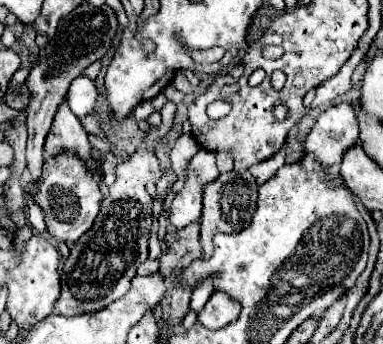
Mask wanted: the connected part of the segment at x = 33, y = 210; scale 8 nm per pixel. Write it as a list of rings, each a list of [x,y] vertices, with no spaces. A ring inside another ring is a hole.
[[[27,186],[23,188],[25,190],[25,198],[27,201],[28,210],[28,222],[32,225],[34,231],[38,234],[42,234],[46,229],[44,221],[44,213],[41,208],[34,202],[31,192],[27,190]]]

